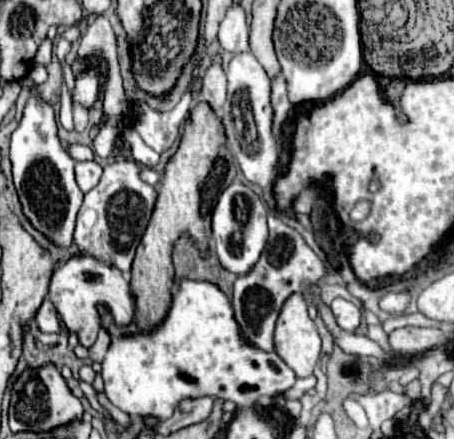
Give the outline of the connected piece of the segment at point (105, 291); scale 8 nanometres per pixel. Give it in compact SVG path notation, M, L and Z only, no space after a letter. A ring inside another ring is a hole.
M77 254L71 256L63 266L59 266L53 274L51 286L49 286L49 300L53 302L59 320L63 326L77 334L79 344L85 348L91 348L97 340L99 332L99 314L97 304L105 304L113 316L113 322L117 326L129 326L135 318L135 296L131 294L129 280L123 276L121 270L115 270L115 266L107 266L105 262L99 262L97 258L91 258L91 254ZM57 276L57 286L55 286ZM59 282L65 282L65 286L59 286Z

